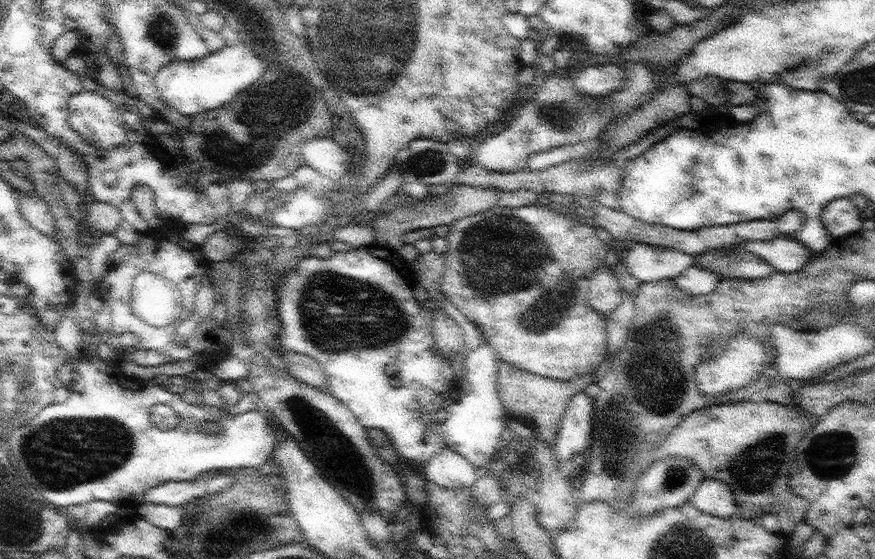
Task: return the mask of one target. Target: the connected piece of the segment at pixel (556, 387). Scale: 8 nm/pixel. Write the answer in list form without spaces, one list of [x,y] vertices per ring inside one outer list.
[[[503,360],[498,361],[498,367],[497,389],[508,414],[530,418],[536,424],[536,429],[542,440],[545,440],[550,445],[551,450],[554,450],[557,443],[556,437],[559,434],[568,403],[575,394],[593,383],[593,379],[596,378],[595,374],[586,374],[572,381],[562,381],[534,375],[527,370],[516,368],[513,364],[503,362]]]

